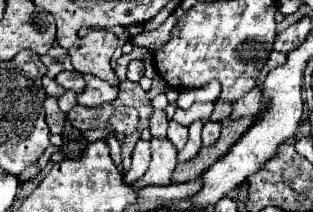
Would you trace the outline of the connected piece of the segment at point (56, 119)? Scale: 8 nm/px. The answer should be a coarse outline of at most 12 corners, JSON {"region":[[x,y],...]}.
{"region":[[54,97],[44,101],[50,133],[62,135],[66,115]]}

